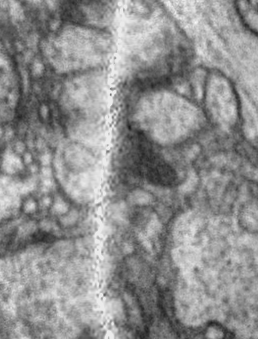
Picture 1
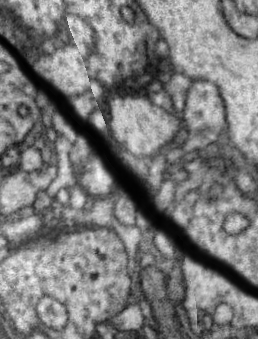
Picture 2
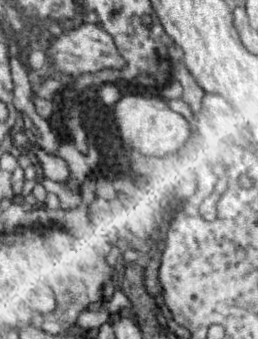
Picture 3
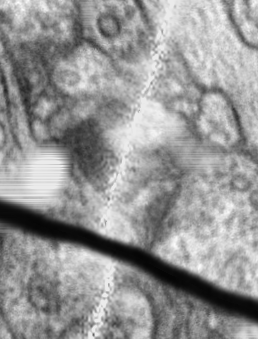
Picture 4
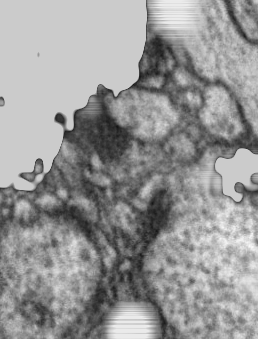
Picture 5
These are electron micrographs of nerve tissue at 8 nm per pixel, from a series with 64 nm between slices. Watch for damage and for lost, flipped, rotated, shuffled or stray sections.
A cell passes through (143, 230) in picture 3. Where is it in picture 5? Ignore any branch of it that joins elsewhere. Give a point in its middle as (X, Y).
(122, 215)

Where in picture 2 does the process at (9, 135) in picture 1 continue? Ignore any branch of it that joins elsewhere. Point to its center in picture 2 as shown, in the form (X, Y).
(30, 159)

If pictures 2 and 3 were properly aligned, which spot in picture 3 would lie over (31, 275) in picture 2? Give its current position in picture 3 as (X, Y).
(9, 274)

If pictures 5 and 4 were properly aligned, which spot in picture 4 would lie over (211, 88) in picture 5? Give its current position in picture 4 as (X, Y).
(208, 95)

